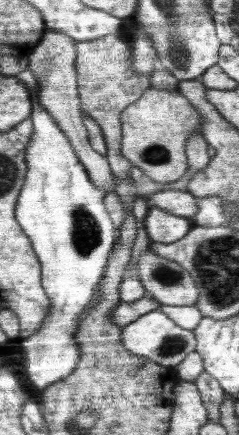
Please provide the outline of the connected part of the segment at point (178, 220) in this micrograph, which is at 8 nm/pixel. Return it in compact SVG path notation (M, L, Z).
M150 207L144 228L152 242L173 244L190 232L192 223L186 218L168 215L158 208Z

